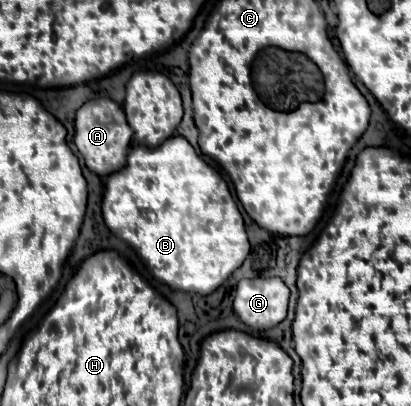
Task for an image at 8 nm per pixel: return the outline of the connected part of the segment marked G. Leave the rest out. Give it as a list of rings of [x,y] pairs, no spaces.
[[[244,278],[238,282],[234,312],[252,330],[268,330],[286,318],[290,290],[280,278]]]

